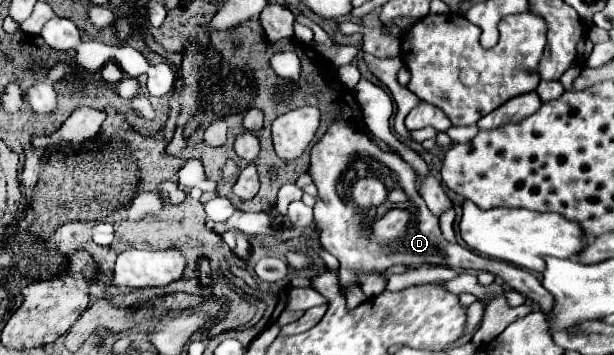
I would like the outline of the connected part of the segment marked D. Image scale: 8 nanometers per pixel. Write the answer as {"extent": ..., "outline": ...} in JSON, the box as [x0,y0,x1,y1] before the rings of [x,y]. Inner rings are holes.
{"extent":[309,122,555,318],"outline":[[[335,122],[327,128],[327,132],[321,136],[319,142],[311,148],[311,168],[309,174],[319,190],[317,204],[315,204],[315,224],[319,228],[321,246],[331,252],[335,258],[339,258],[339,284],[351,284],[357,282],[355,272],[357,270],[377,270],[385,272],[387,268],[395,264],[403,264],[409,268],[415,266],[449,266],[449,268],[471,268],[471,270],[483,270],[499,276],[505,284],[509,284],[513,290],[525,294],[533,302],[541,306],[541,310],[551,318],[555,308],[555,298],[551,292],[547,292],[541,282],[523,268],[483,258],[475,254],[469,248],[463,248],[459,244],[449,244],[439,230],[439,220],[427,210],[425,200],[415,190],[415,172],[413,168],[397,154],[383,152],[375,142],[367,140],[363,132],[357,132],[343,122]],[[351,174],[367,174],[357,178],[351,184]],[[387,176],[393,176],[393,180],[399,184],[399,188],[405,192],[407,202],[403,204],[391,204],[387,200],[389,186],[385,182]]]}

